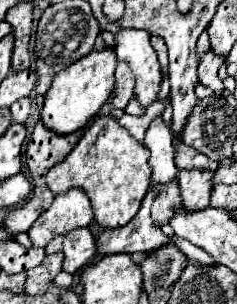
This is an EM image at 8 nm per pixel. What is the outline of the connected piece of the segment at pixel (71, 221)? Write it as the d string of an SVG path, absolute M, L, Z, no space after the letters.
M78 188L58 194L48 210L44 210L34 226L28 230L28 236L36 248L44 248L54 236L66 234L78 226L88 226L92 222L92 206L86 194Z

